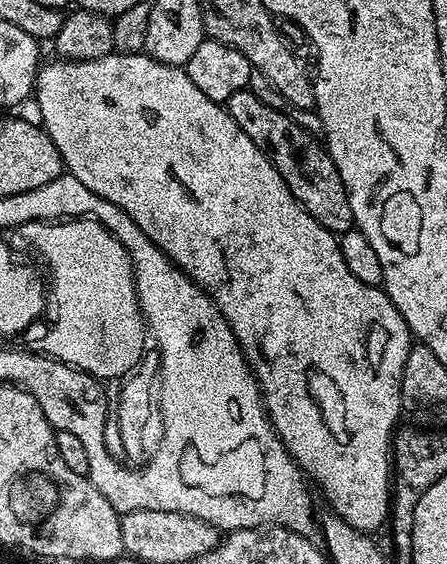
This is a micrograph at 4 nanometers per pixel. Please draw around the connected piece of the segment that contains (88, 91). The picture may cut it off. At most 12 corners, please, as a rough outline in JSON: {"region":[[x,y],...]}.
{"region":[[37,71],[62,166],[217,304],[332,512],[391,517],[409,324],[224,104]]}

